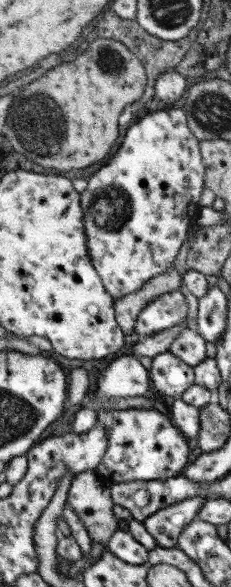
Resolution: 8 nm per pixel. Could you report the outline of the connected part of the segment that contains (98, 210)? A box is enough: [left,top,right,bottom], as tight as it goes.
[79,109,204,299]

